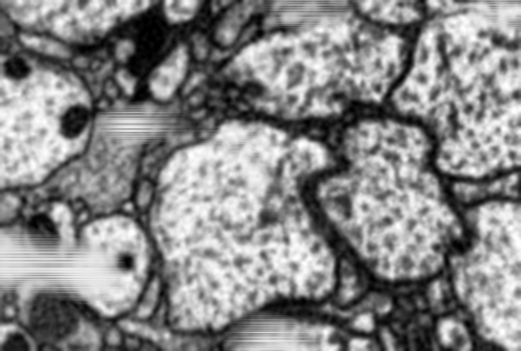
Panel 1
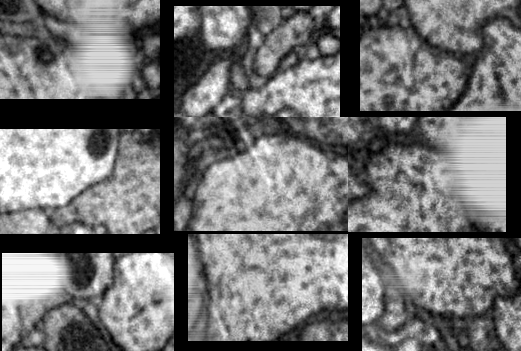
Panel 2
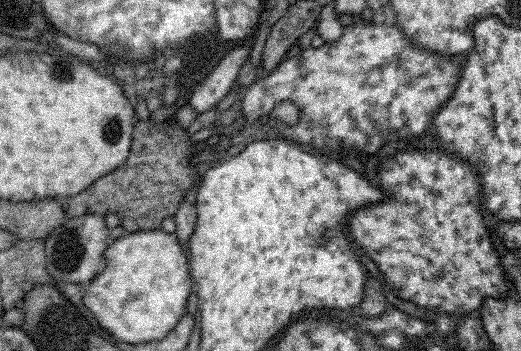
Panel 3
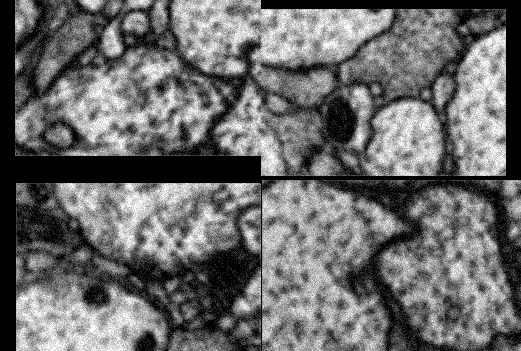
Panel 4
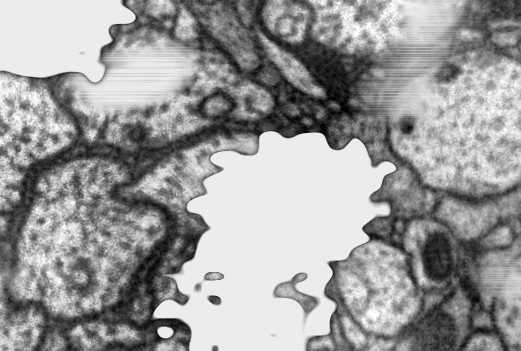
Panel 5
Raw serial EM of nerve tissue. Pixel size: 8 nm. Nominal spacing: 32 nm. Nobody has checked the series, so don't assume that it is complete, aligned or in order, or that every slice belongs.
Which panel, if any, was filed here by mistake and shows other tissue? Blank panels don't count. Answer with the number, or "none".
none

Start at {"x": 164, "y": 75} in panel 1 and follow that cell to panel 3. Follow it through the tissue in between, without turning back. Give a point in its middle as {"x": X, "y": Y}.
{"x": 220, "y": 81}

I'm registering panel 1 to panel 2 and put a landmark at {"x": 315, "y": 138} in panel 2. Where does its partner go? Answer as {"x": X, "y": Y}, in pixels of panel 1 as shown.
{"x": 276, "y": 117}

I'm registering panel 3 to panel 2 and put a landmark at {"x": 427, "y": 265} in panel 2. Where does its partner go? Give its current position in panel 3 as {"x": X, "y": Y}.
{"x": 411, "y": 262}

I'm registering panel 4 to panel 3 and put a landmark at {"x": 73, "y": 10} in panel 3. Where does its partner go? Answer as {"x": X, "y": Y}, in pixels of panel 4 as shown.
{"x": 106, "y": 227}

